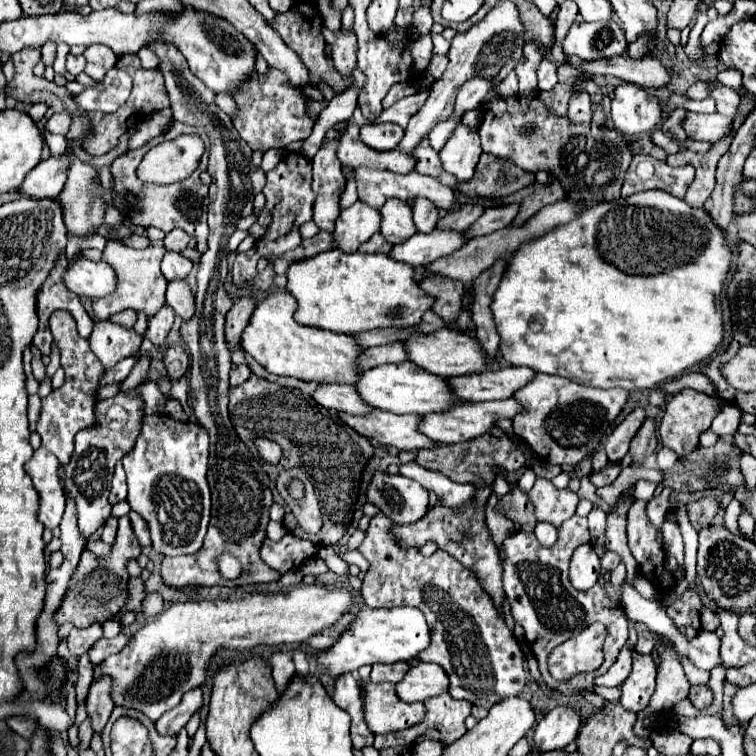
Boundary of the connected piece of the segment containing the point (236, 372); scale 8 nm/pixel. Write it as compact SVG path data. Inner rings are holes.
M248 364L232 366L232 370L230 370L230 386L240 386L244 380L248 380L248 376L250 376Z

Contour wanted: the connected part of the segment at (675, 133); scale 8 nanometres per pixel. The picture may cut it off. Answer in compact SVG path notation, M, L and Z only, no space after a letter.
M684 108L674 110L674 112L672 112L672 114L670 114L670 116L664 120L664 124L662 124L662 132L664 132L664 134L668 134L670 138L684 140L684 138L686 138L686 134L684 134L682 122L684 122L686 114L688 114L688 110L684 110Z

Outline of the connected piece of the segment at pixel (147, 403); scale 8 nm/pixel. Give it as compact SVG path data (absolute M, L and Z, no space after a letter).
M152 380L140 384L140 398L144 398L144 414L162 414L164 412L166 398Z

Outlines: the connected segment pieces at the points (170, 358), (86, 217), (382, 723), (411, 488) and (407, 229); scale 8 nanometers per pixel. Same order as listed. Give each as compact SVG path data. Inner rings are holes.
M176 344L176 346L170 346L170 348L166 350L164 364L166 364L168 376L170 376L172 380L180 380L180 378L186 374L190 360L188 360L186 350L184 350L180 344Z
M74 156L70 160L68 180L58 196L64 206L64 222L70 234L92 236L104 224L104 202L96 196L98 174L90 164Z
M364 682L362 686L366 690L366 722L374 734L406 730L424 720L424 704L402 702L396 694L396 684Z
M376 470L366 500L378 506L394 524L418 522L428 512L428 492L418 482L386 470Z
M388 200L382 210L382 236L396 246L398 242L406 242L408 238L412 238L412 234L416 234L416 226L412 220L412 208L406 202L396 202L396 200Z

